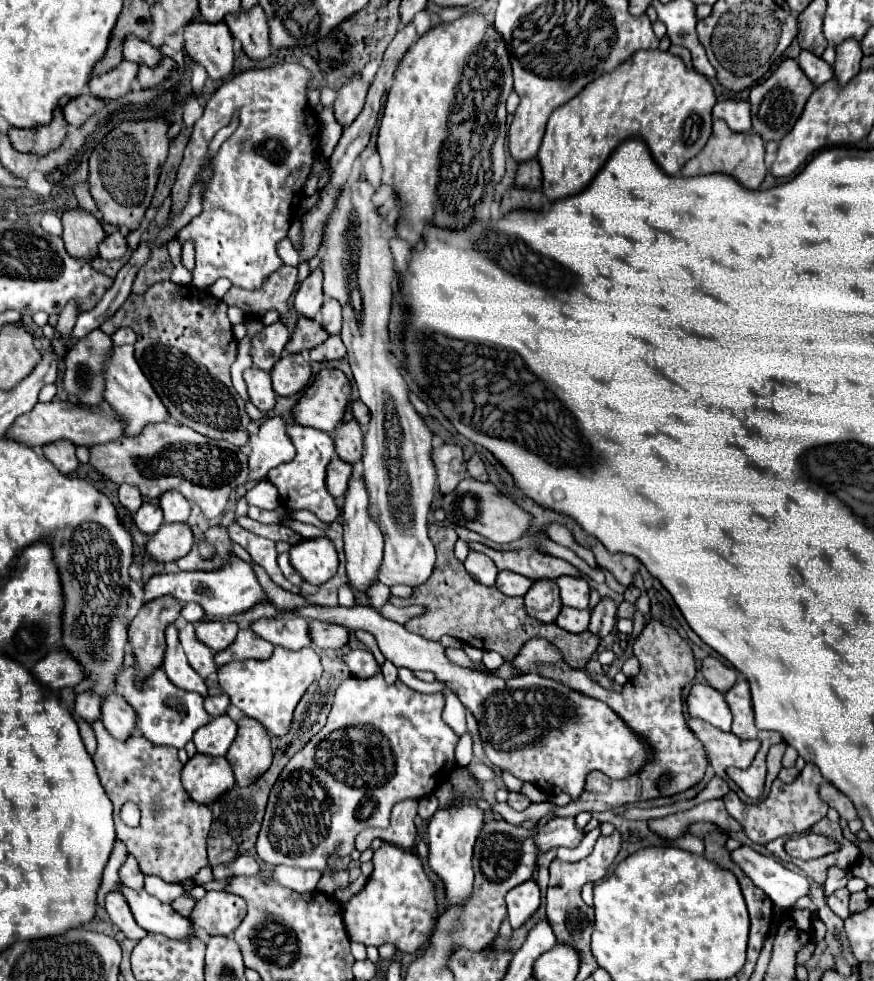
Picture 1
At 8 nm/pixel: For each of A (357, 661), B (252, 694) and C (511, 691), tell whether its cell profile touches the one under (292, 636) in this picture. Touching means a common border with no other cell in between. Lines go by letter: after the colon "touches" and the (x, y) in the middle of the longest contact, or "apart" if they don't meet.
A: apart
B: touches (292, 649)
C: touches (302, 615)

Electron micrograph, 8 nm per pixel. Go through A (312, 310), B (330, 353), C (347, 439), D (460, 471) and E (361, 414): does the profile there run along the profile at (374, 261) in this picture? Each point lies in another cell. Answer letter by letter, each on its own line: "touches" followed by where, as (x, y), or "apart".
A: touches (322, 281)
B: touches (343, 344)
C: touches (363, 445)
D: touches (435, 469)
E: touches (367, 410)

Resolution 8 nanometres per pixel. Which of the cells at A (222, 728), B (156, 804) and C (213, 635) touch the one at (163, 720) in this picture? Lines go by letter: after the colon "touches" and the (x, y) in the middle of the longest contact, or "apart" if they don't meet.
A: touches (200, 727)
B: touches (160, 745)
C: apart

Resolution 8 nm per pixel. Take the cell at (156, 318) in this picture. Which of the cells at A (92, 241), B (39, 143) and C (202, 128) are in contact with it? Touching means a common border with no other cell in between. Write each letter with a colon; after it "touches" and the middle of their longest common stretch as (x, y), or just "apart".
A: apart
B: apart
C: touches (198, 287)

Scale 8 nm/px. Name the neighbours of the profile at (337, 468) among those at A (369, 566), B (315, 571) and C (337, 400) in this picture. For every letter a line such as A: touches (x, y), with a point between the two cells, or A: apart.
A: touches (347, 486)
B: apart
C: apart

